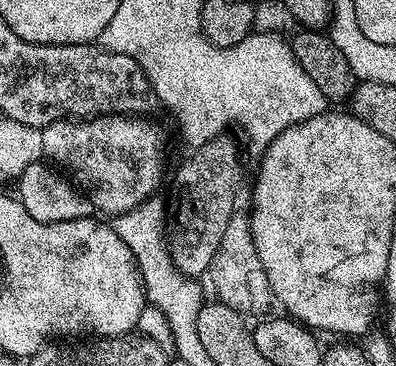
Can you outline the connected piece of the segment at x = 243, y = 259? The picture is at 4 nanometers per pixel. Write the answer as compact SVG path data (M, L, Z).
M247 214L233 215L230 225L226 225L226 233L222 233L222 245L218 245L218 253L214 253L214 261L210 261L206 279L212 282L215 302L230 305L245 317L264 317L274 307L274 296L270 289L270 281L266 277L266 269L262 269L262 261L258 261L258 253L254 249L254 241L250 230L250 219Z

